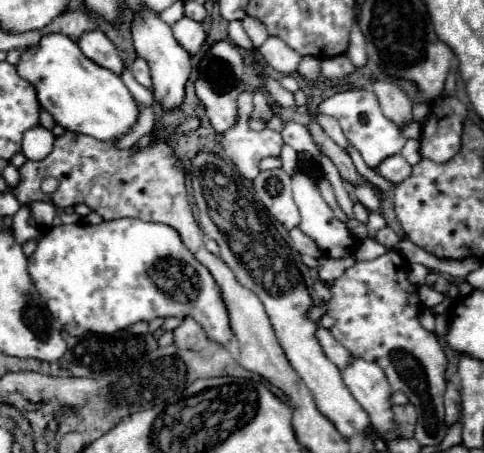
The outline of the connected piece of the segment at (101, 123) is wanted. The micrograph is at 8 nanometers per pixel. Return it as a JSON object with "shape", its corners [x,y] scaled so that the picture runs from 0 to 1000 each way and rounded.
{"shape":[[[91,77],[74,104],[54,108],[37,161],[74,192],[83,232],[136,289],[186,298],[202,311],[236,311],[264,298],[285,267],[289,241],[252,174],[174,126],[161,95],[136,77]]]}

